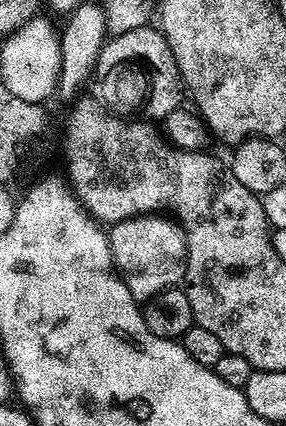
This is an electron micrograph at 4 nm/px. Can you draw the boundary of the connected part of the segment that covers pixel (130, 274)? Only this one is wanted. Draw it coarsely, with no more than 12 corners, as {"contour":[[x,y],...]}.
{"contour":[[160,213],[111,224],[112,265],[137,301],[188,274],[188,241]]}

